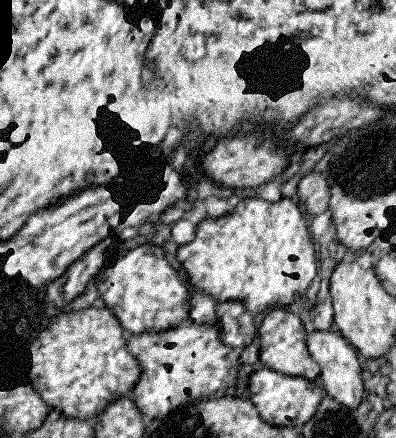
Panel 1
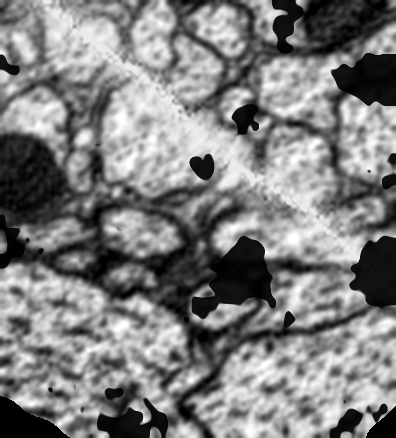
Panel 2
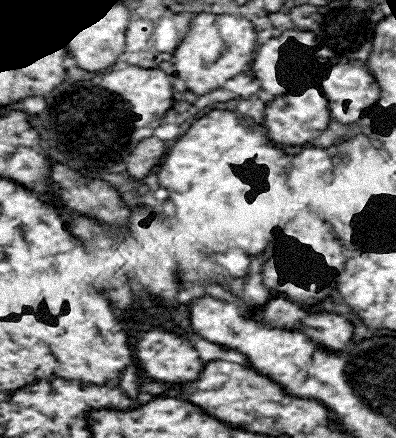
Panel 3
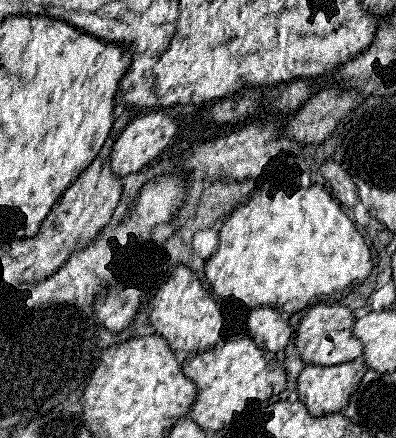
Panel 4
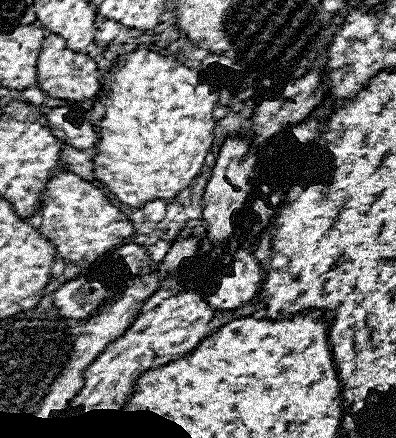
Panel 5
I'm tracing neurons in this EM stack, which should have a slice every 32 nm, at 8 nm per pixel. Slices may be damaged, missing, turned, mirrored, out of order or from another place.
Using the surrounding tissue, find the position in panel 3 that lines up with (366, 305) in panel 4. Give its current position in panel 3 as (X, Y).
(257, 97)

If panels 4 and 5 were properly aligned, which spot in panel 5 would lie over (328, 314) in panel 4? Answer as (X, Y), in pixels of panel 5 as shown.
(89, 78)

